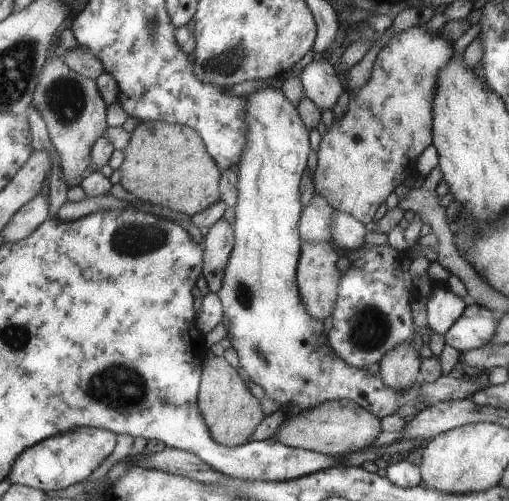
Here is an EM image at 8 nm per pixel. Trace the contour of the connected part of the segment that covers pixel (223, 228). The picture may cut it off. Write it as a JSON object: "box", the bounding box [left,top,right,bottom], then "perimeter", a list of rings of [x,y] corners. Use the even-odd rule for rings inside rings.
{"box":[203,219,235,293],"perimeter":[[[224,219],[218,220],[209,227],[209,232],[203,238],[204,247],[204,280],[208,283],[209,292],[217,293],[223,288],[223,276],[227,262],[230,260],[235,246],[234,226]]]}

